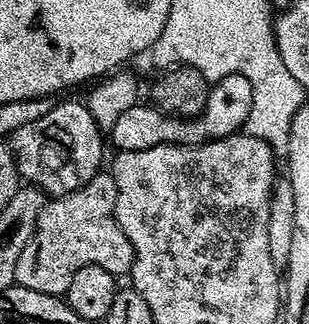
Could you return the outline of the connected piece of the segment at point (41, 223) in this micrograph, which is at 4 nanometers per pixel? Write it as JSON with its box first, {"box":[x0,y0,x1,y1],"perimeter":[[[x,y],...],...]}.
{"box":[16,172,134,297],"perimeter":[[[111,172],[95,173],[81,189],[65,197],[52,197],[38,215],[30,243],[18,255],[16,284],[42,291],[51,297],[67,294],[70,279],[78,267],[101,265],[117,275],[132,272],[134,247],[116,222],[116,184]]]}

